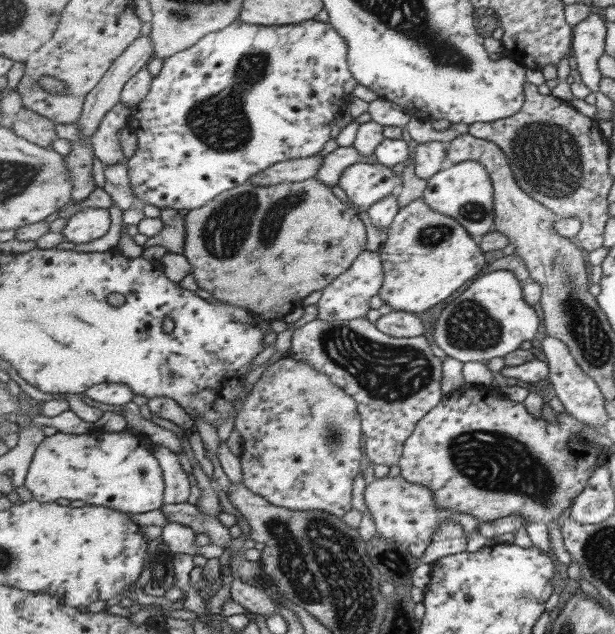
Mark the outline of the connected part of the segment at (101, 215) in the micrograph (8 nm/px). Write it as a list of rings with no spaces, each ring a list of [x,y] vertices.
[[[84,207],[67,220],[62,234],[65,241],[87,243],[107,235],[111,226],[112,217],[109,215],[109,209]]]

